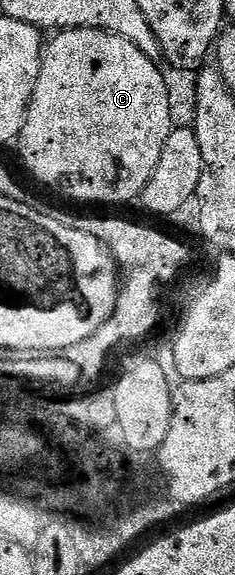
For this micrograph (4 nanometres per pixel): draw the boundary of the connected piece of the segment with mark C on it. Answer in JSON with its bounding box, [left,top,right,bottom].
[16,30,176,202]

